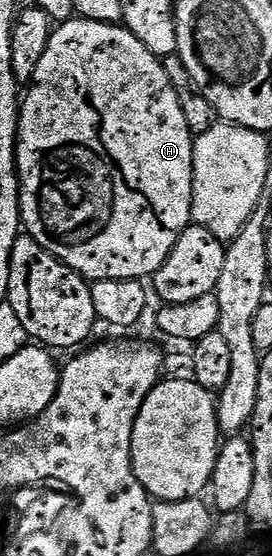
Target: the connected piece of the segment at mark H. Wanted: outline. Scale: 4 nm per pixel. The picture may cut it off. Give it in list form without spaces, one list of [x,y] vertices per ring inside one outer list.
[[[70,18],[61,23],[51,34],[48,48],[29,83],[18,112],[18,207],[22,210],[22,226],[29,237],[34,238],[52,256],[66,263],[93,284],[100,280],[149,279],[157,272],[172,252],[176,240],[183,230],[191,225],[192,219],[192,176],[194,175],[194,140],[188,120],[184,120],[184,108],[180,108],[178,93],[170,83],[170,73],[166,71],[163,59],[158,58],[131,30],[122,24],[104,24],[96,20]]]

